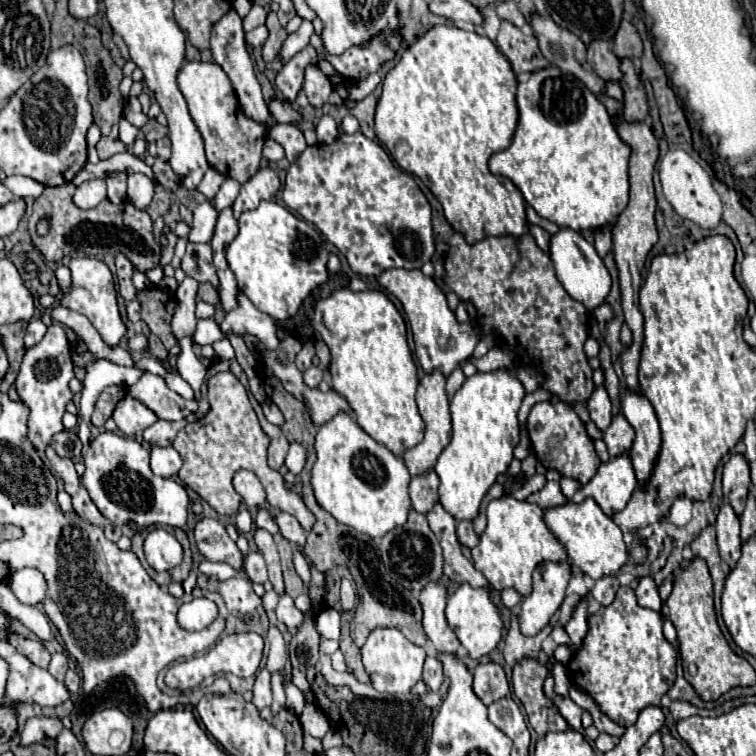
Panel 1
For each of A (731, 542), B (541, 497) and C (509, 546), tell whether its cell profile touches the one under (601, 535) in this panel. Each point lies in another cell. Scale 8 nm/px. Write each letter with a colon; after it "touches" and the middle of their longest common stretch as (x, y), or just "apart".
A: apart
B: touches (557, 507)
C: touches (555, 536)

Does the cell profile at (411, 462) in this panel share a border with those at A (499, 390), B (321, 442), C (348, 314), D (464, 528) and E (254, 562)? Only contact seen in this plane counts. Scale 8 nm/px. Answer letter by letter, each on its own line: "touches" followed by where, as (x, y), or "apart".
A: touches (450, 437)
B: touches (406, 467)
C: touches (421, 417)
D: apart
E: apart

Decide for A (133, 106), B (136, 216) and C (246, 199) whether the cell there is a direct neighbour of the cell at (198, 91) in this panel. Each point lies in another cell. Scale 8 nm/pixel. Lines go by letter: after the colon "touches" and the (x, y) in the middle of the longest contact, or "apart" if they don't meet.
A: apart
B: apart
C: touches (250, 177)

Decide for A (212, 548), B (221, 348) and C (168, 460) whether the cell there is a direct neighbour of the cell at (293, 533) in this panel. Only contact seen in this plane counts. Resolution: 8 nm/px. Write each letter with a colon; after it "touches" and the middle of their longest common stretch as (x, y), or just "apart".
A: apart
B: apart
C: apart

